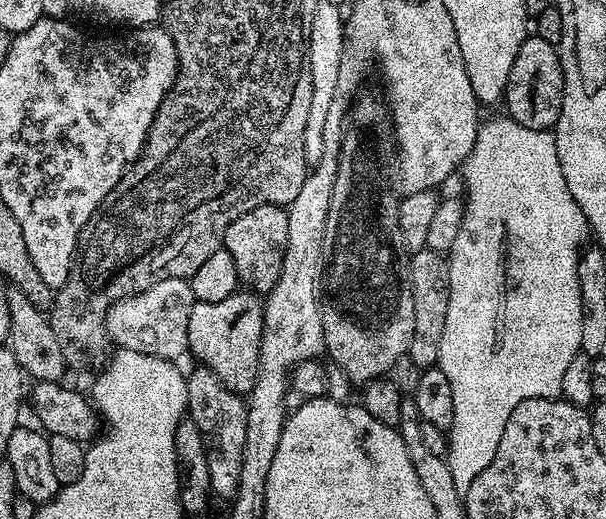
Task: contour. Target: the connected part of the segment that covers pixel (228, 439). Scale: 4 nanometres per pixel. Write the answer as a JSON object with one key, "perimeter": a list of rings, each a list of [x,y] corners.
{"perimeter":[[[196,368],[196,371],[189,373],[186,378],[187,385],[187,396],[188,396],[188,407],[187,407],[187,417],[193,418],[193,420],[198,424],[198,428],[202,432],[202,436],[204,437],[204,446],[208,450],[208,463],[210,464],[210,484],[212,485],[213,495],[217,499],[226,498],[226,500],[232,500],[236,497],[236,493],[238,492],[238,482],[242,480],[242,454],[240,450],[246,452],[246,420],[248,419],[248,403],[245,401],[243,397],[239,394],[235,394],[233,390],[226,389],[223,384],[218,380],[218,376],[212,373],[211,370],[207,368]]]}

